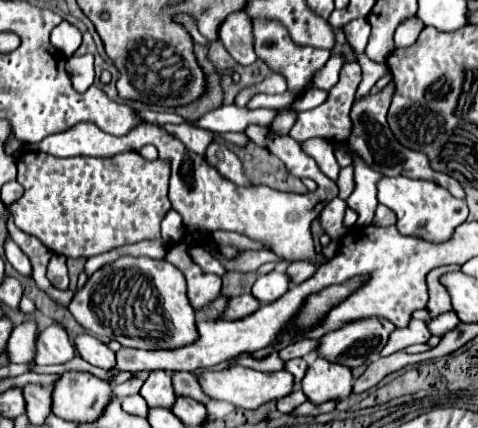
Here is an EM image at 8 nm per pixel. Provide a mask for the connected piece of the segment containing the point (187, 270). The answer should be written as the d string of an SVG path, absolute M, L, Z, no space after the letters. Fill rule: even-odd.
M141 122L139 128L133 128L127 132L127 136L111 136L105 132L99 132L95 124L77 124L65 132L59 132L59 136L47 136L47 140L39 142L37 150L47 152L51 156L69 158L69 156L115 156L117 152L138 151L140 146L152 144L159 150L159 158L171 158L173 166L173 178L169 186L169 200L173 204L173 210L177 210L183 218L183 224L187 228L187 238L181 244L175 244L167 252L167 260L177 266L187 280L187 298L193 308L203 308L211 300L219 296L222 288L222 280L219 276L203 272L197 264L193 264L191 256L187 254L187 248L191 244L197 244L205 238L205 234L215 230L233 230L239 234L249 236L251 240L269 244L273 252L285 260L311 260L323 264L323 254L317 254L313 248L311 238L311 222L319 216L319 212L325 208L327 202L331 202L337 196L337 184L333 180L325 178L325 184L321 184L315 192L307 194L295 194L295 192L281 192L269 186L237 186L227 178L221 178L219 172L207 164L207 160L181 144L181 140L175 140L169 132L163 132L161 124Z

